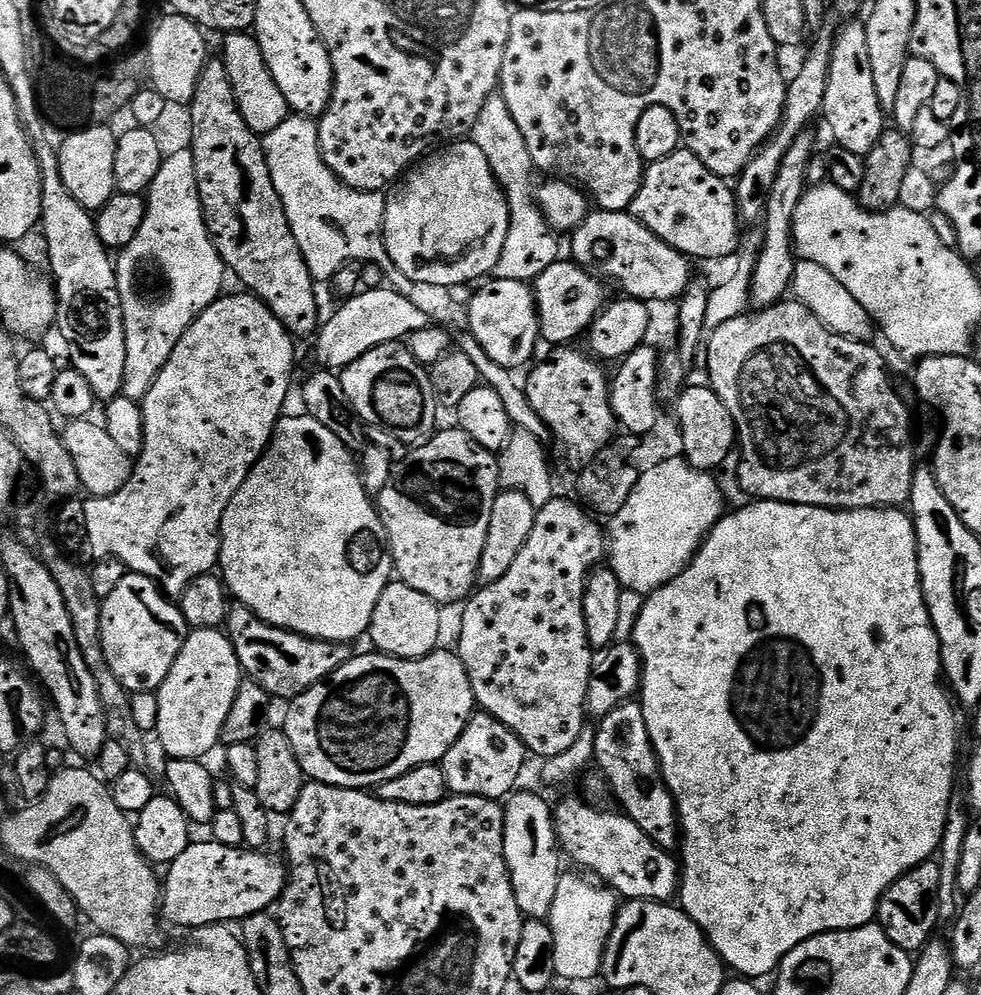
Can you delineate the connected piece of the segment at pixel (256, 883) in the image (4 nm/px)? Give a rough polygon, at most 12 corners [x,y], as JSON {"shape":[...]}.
{"shape":[[189,843],[162,880],[180,928],[231,925],[288,887],[268,850]]}

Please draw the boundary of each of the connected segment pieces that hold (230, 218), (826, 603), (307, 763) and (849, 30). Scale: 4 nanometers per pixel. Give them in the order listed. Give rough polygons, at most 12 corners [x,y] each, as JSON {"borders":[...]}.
{"borders":[[[223,59],[198,78],[191,149],[225,269],[311,337],[313,280]],[[749,502],[639,605],[679,907],[744,978],[939,853],[900,508]],[[368,650],[297,696],[309,781],[439,764],[478,705],[455,651]],[[865,23],[833,39],[821,113],[866,158],[886,131]]]}

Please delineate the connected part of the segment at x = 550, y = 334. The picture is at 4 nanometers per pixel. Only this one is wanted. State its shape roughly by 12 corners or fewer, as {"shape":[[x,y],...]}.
{"shape":[[568,258],[534,282],[540,334],[568,346],[605,307],[605,285]]}

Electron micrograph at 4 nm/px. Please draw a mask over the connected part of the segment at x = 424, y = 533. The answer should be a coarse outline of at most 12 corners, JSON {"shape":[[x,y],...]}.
{"shape":[[451,426],[391,465],[378,511],[399,583],[477,587],[497,453]]}

